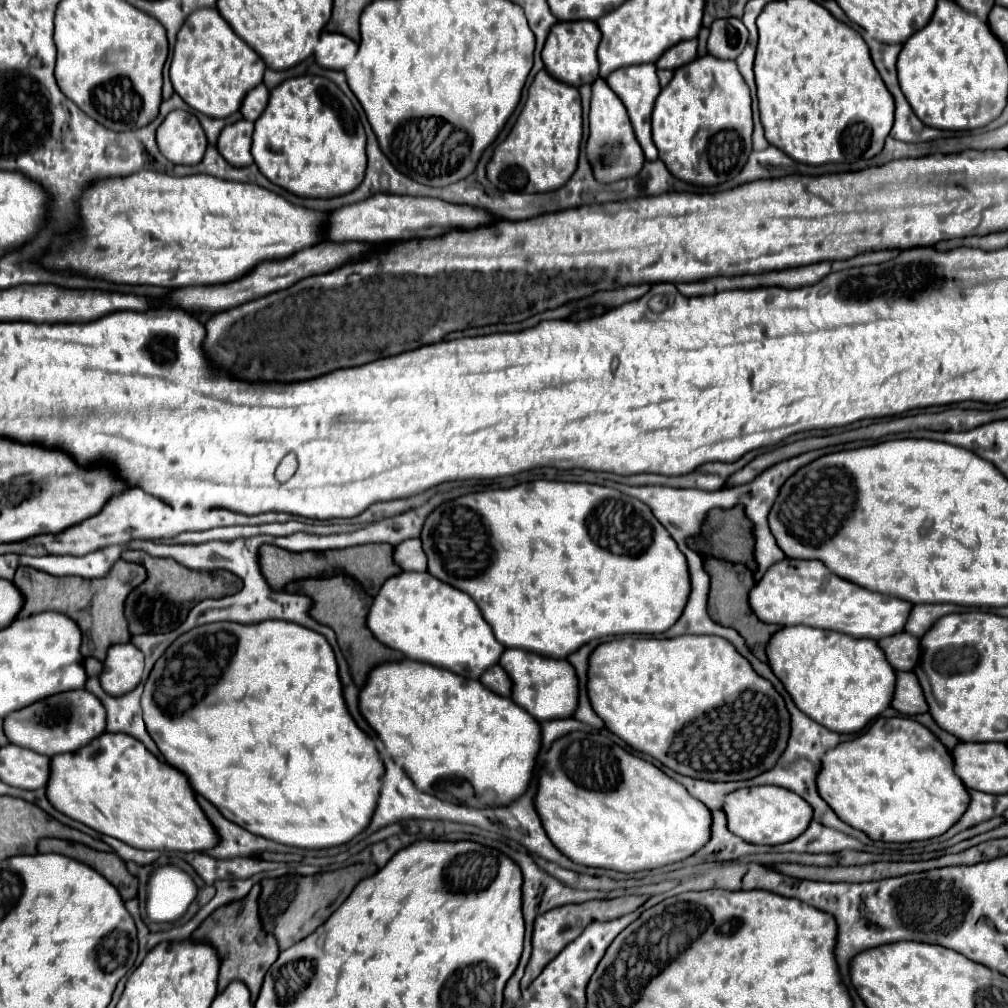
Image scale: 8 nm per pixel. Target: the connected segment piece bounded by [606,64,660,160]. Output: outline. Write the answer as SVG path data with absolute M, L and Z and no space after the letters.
M638 64L638 66L628 66L628 68L622 68L622 70L616 70L612 72L608 78L606 78L608 86L618 94L618 98L624 102L626 110L628 110L628 116L630 116L630 122L634 126L634 132L636 132L636 138L644 150L644 156L646 160L654 160L658 158L658 150L652 142L652 136L650 136L650 114L652 114L652 106L656 102L656 96L660 94L660 84L658 84L658 76L656 76L656 66L654 64Z

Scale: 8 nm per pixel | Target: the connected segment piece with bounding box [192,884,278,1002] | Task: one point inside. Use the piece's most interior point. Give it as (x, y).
(246, 952)

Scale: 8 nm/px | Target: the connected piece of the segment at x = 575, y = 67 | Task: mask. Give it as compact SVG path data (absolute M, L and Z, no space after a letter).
M578 20L578 22L558 22L552 26L544 50L542 60L544 68L550 76L554 76L560 82L566 82L570 86L584 86L598 78L598 60L596 60L596 48L600 44L600 30L596 22L590 20Z

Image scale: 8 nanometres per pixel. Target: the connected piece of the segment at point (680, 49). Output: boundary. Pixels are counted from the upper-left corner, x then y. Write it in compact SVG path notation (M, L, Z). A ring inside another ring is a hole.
M686 40L686 42L676 44L666 54L662 54L662 58L656 62L656 66L658 68L670 68L670 70L680 68L696 58L696 46L698 46L696 40Z

